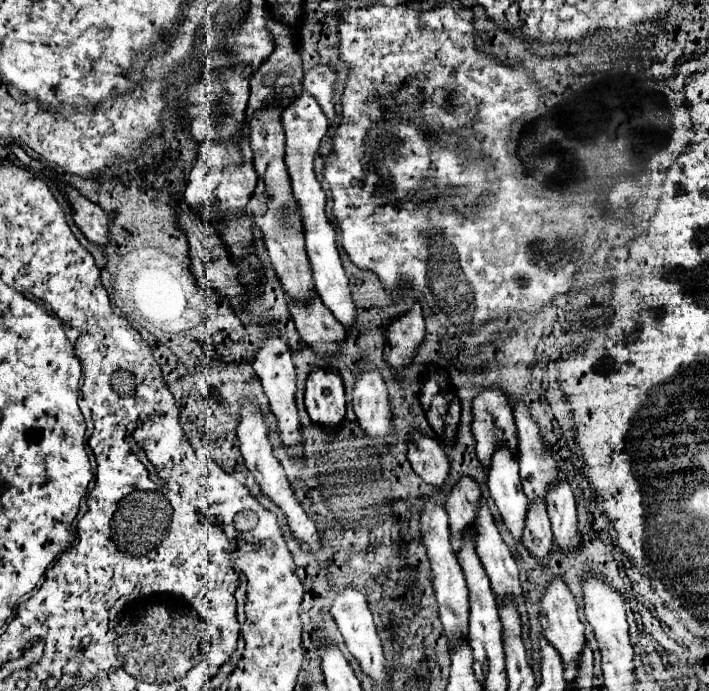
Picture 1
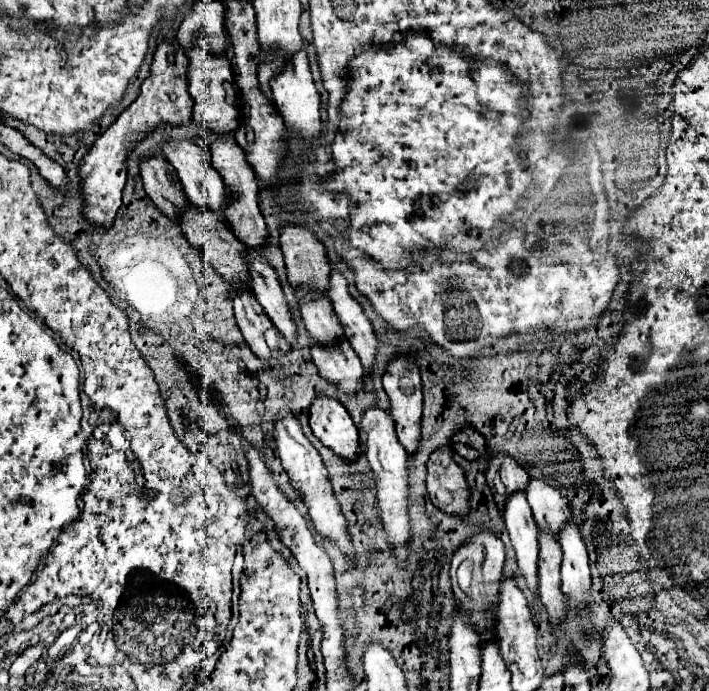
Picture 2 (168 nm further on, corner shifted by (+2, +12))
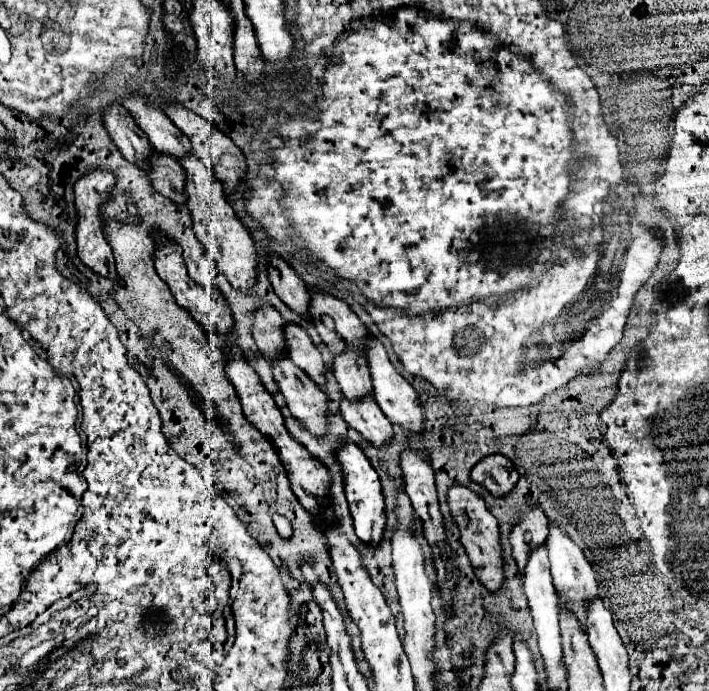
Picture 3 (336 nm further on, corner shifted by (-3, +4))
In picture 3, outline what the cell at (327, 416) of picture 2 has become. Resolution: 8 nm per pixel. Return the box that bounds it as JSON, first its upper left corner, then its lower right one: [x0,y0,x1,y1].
[337,442,385,546]

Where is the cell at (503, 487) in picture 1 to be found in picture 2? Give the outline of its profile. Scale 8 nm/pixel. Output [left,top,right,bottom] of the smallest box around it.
[504,490,538,594]

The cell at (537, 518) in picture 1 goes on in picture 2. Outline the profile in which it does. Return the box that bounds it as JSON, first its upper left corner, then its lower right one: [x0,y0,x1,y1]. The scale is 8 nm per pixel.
[538,530,566,622]

